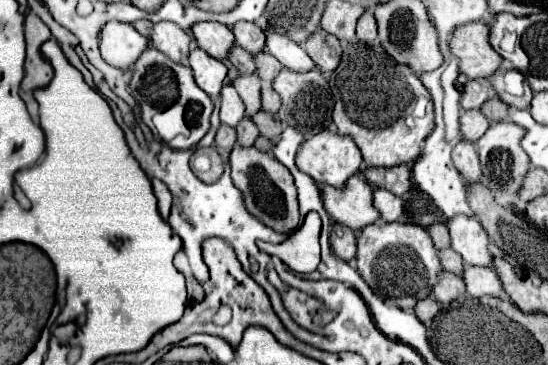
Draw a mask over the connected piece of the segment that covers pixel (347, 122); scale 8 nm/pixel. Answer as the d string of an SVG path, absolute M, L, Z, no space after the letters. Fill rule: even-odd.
M348 43L338 69L332 73L330 85L336 97L332 119L338 127L338 135L354 139L368 167L414 165L420 157L422 143L434 129L434 107L430 93L406 65L392 61L378 45ZM418 97L430 101L422 119L412 117L412 105Z

